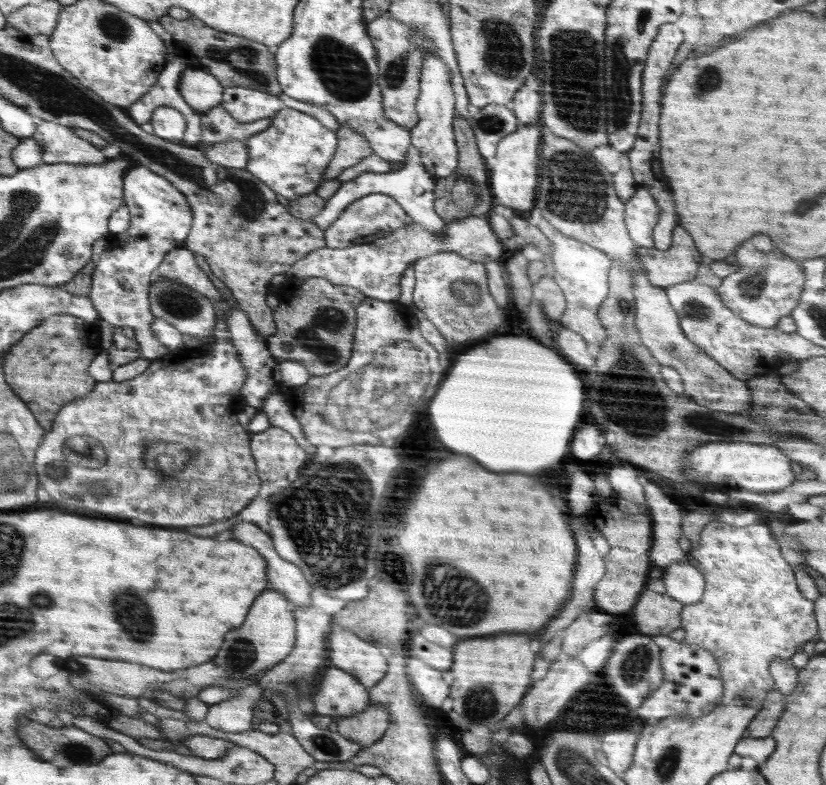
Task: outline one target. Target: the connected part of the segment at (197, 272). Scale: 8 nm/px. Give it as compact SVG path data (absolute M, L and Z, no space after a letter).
M180 247L180 250L174 250L170 254L166 253L166 260L162 259L162 268L157 268L156 278L158 280L176 281L176 284L182 284L198 294L208 297L216 305L223 299L222 293L214 287L209 277L198 267L195 254L186 250L186 247Z

